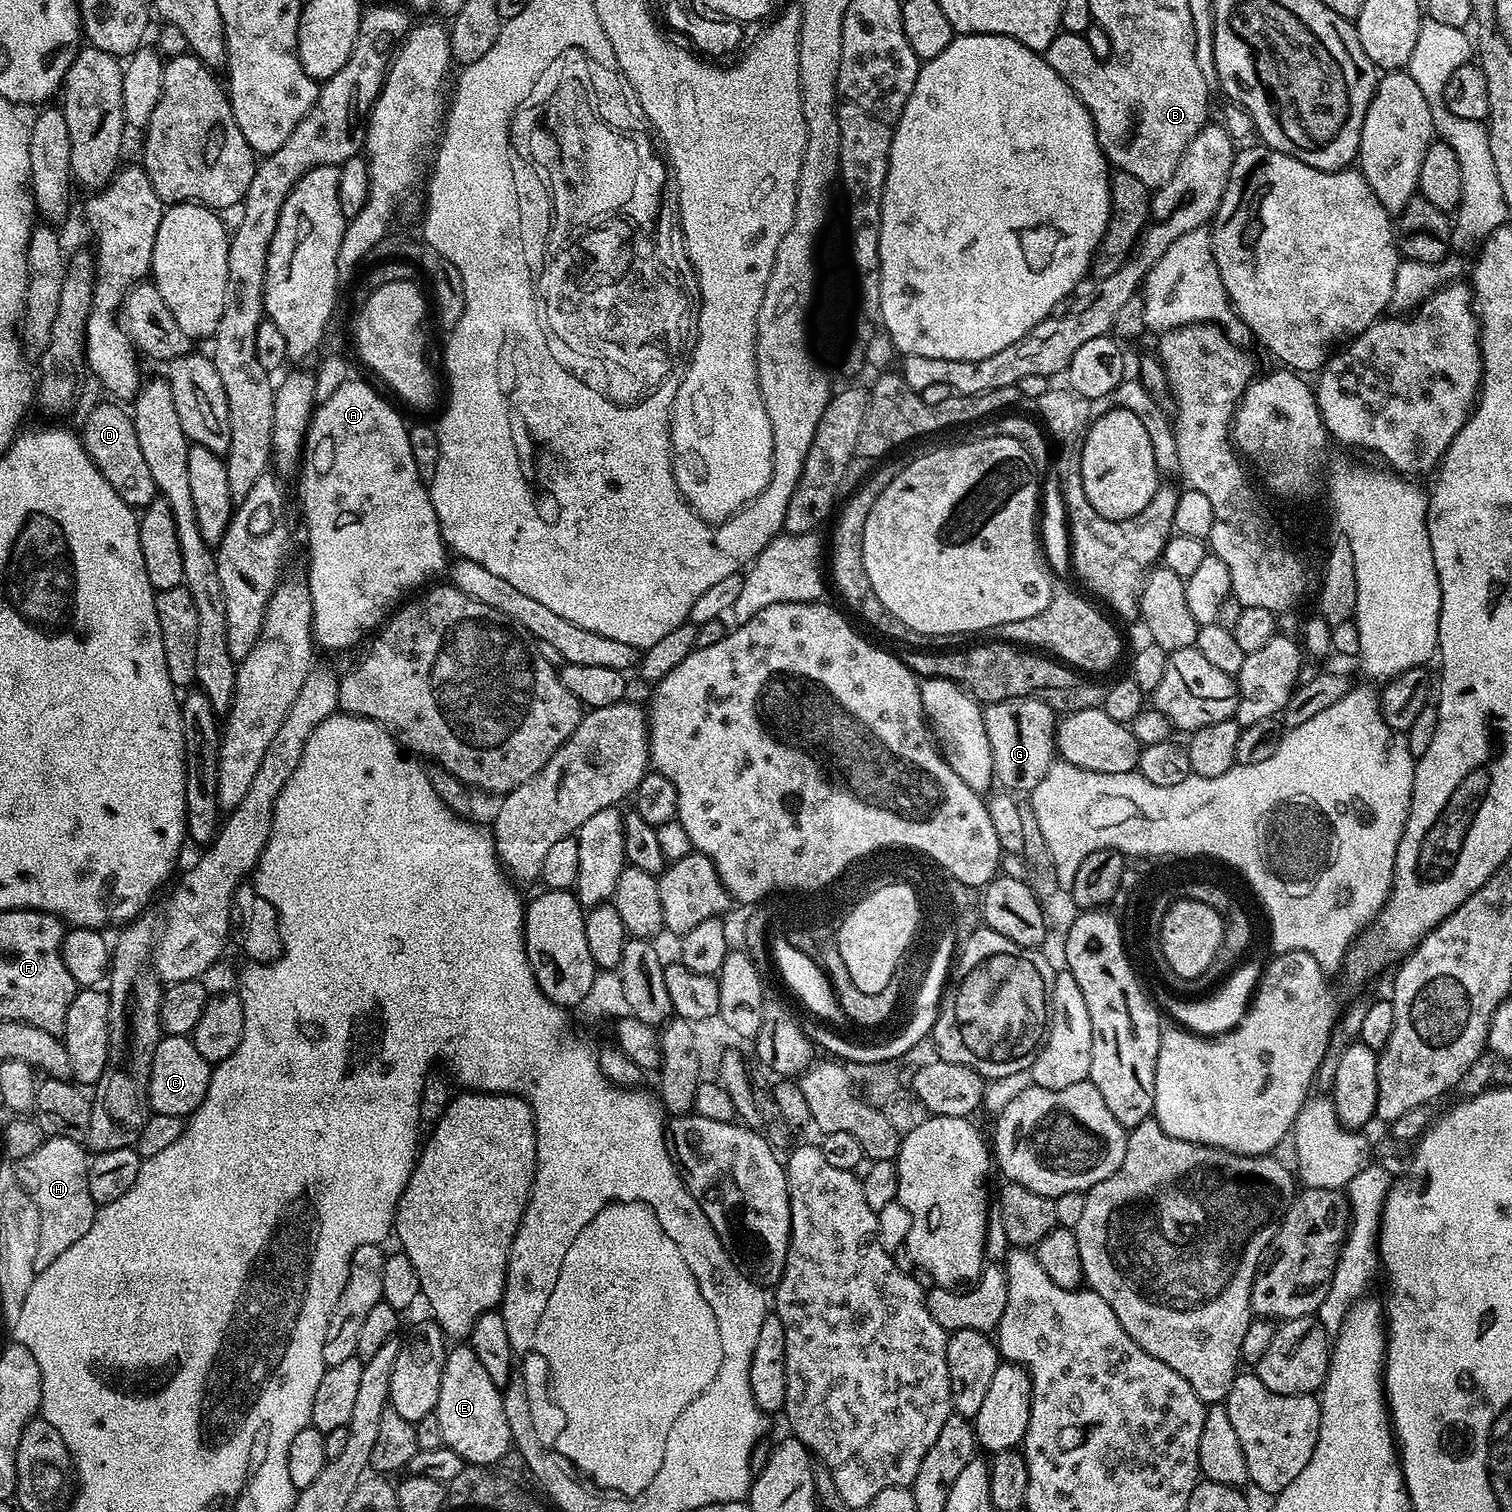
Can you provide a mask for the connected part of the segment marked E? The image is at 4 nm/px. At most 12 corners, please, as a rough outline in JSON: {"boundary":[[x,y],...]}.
{"boundary":[[448,1348],[434,1415],[465,1465],[513,1447],[501,1385]]}

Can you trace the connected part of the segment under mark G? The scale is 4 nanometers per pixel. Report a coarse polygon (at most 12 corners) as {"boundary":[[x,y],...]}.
{"boundary":[[1036,697],[984,708],[992,774],[1031,793],[1054,763],[1057,713]]}

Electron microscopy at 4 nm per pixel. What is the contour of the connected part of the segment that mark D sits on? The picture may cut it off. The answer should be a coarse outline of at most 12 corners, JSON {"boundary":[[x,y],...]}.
{"boundary":[[119,403],[84,420],[86,454],[134,510],[157,499]]}

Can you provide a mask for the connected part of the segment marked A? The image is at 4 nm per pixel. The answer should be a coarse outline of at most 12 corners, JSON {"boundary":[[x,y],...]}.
{"boundary":[[315,405],[312,635],[340,652],[449,563],[403,418]]}

